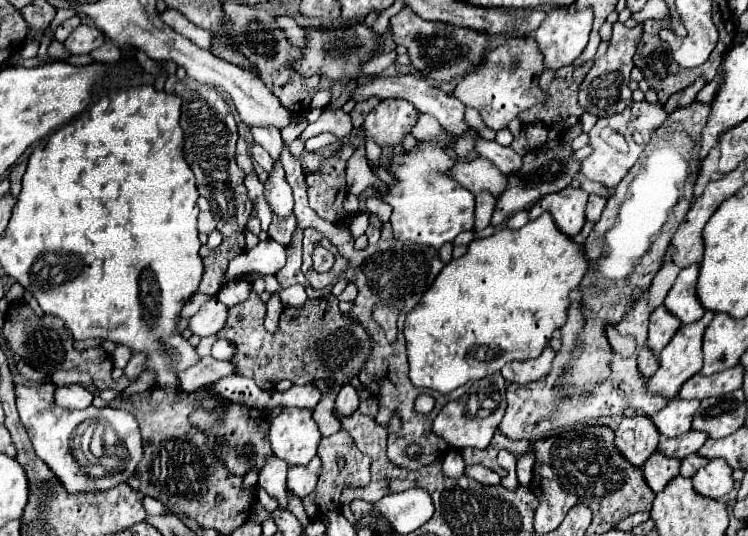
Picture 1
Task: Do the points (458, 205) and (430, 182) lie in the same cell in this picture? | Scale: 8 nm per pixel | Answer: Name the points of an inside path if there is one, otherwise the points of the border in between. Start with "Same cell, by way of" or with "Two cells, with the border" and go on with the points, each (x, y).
Same cell, by way of (439, 198)

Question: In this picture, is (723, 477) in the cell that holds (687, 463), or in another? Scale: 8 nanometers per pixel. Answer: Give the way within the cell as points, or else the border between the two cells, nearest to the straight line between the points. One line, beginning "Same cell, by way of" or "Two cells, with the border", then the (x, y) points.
Two cells, with the border (693, 478), (693, 475), (695, 475), (695, 473), (697, 473), (697, 471), (701, 467), (704, 467), (707, 464), (708, 460)

